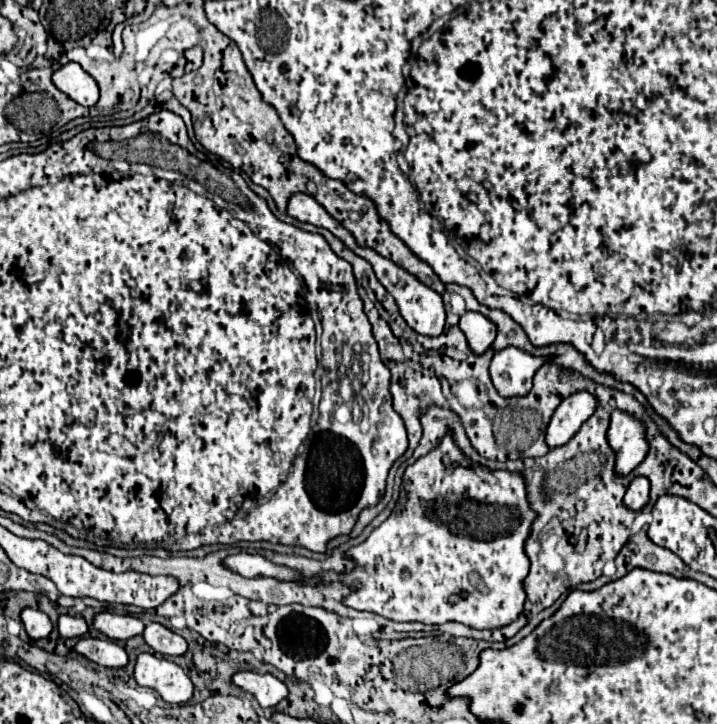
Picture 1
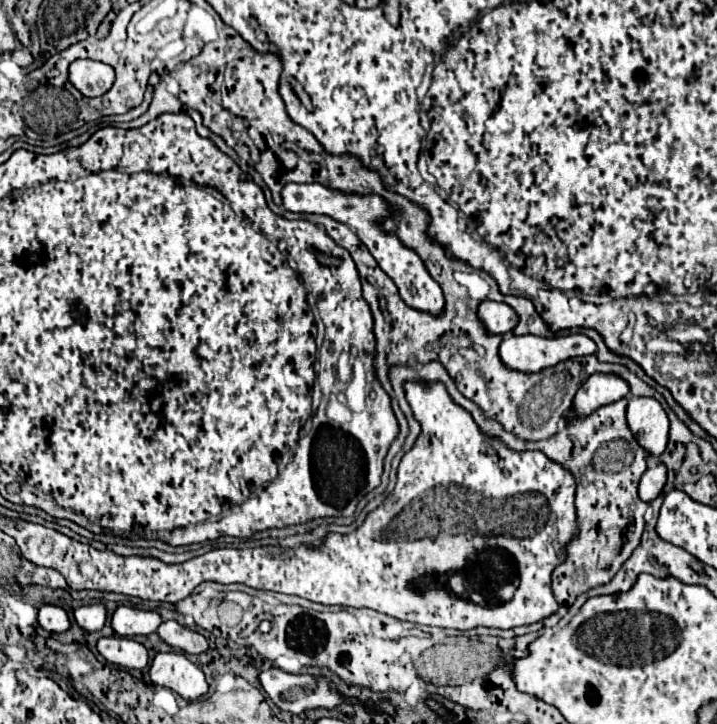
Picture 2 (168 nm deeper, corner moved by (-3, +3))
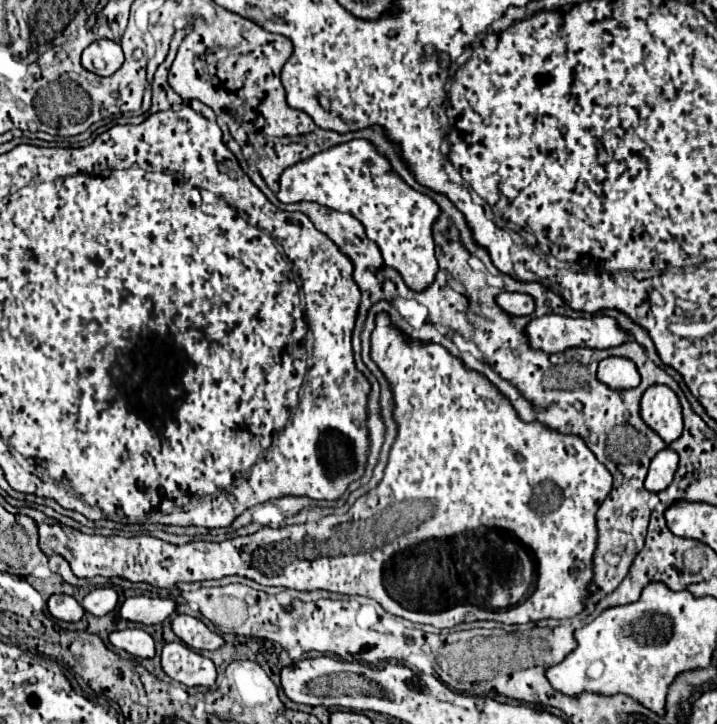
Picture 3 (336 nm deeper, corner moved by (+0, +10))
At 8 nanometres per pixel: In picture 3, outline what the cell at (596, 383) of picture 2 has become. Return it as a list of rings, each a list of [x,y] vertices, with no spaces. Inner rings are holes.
[[[610,356],[600,362],[598,380],[616,390],[636,388],[640,384],[640,374],[636,364],[630,358],[622,358],[622,362],[618,358],[620,356]]]

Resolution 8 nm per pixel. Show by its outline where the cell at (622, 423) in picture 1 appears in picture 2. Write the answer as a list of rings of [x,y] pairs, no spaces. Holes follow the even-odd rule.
[[[629,397],[625,417],[639,445],[643,445],[653,457],[659,457],[667,447],[669,433],[669,419],[661,403],[649,397]]]

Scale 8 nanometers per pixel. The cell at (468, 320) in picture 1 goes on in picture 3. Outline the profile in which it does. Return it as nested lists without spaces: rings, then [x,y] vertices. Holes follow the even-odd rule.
[[[502,292],[498,294],[498,306],[512,314],[512,316],[530,316],[536,310],[534,298],[530,294],[518,294],[518,292]]]

